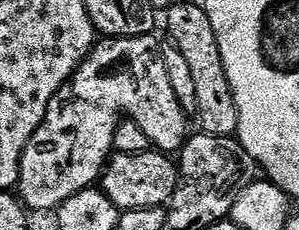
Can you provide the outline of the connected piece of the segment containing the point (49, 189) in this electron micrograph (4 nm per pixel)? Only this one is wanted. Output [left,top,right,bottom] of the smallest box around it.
[16,55,188,212]

